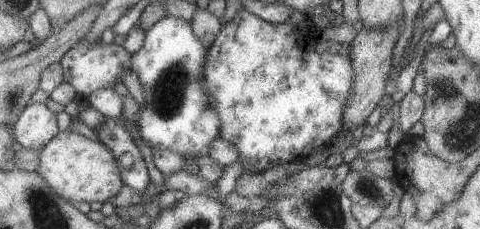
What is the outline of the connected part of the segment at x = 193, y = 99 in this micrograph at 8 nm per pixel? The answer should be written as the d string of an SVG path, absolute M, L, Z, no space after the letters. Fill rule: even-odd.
M167 16L154 23L145 33L143 46L132 53L132 70L135 71L144 89L145 105L140 107L140 135L151 149L165 148L181 154L185 159L207 154L212 141L220 137L218 117L208 101L202 87L202 71L206 58L206 48L192 30L191 24L183 18Z

